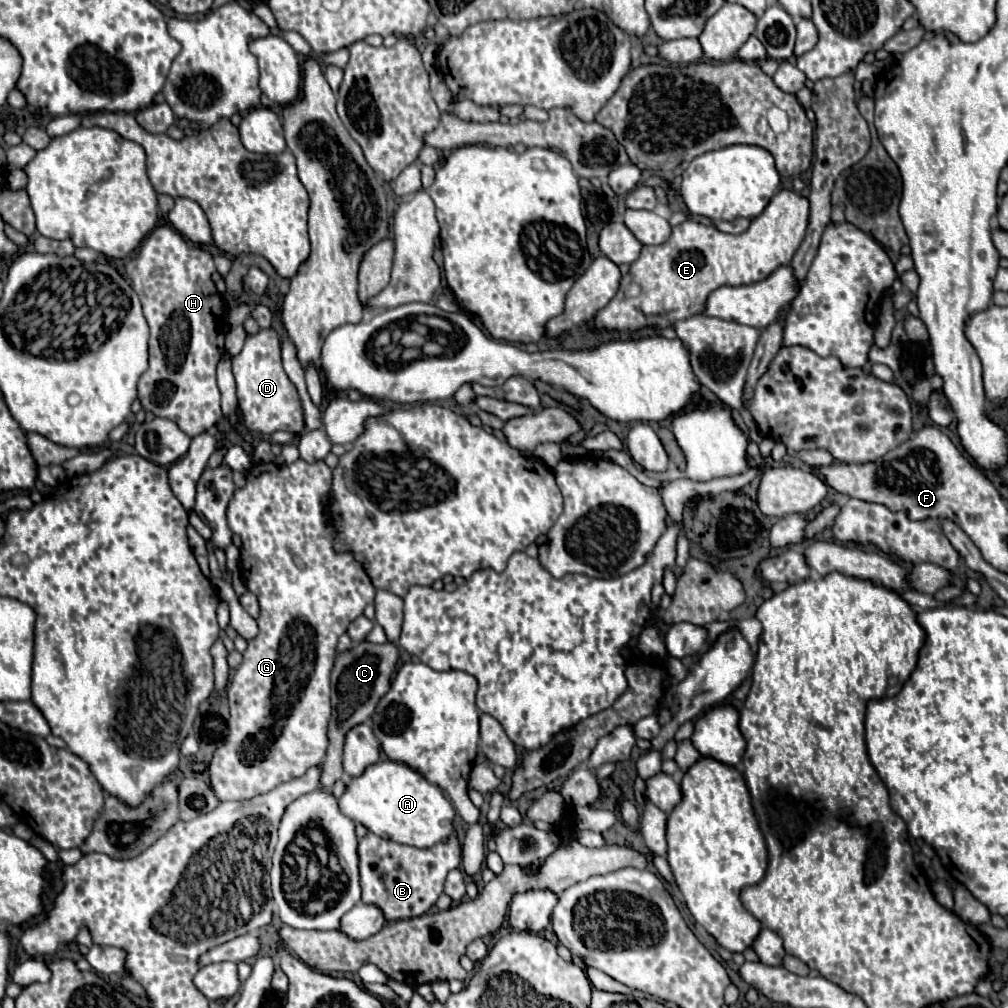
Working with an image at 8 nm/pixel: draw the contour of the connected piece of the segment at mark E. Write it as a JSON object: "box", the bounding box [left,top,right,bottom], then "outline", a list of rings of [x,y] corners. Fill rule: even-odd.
{"box":[594,190,810,332],"outline":[[[780,190],[770,200],[770,206],[766,206],[766,210],[758,218],[754,218],[750,228],[742,234],[726,234],[726,232],[716,230],[714,226],[704,226],[704,224],[686,220],[672,228],[672,236],[668,238],[666,244],[642,248],[640,258],[634,264],[630,264],[630,272],[628,272],[628,276],[624,276],[616,296],[610,300],[610,304],[606,308],[602,308],[598,312],[598,316],[594,318],[594,324],[598,328],[622,330],[622,332],[630,330],[632,332],[632,330],[638,330],[638,328],[650,326],[650,324],[670,326],[670,322],[700,314],[702,306],[712,290],[720,288],[724,284],[728,284],[728,286],[752,284],[752,282],[758,282],[758,280],[764,280],[766,276],[770,276],[778,266],[790,264],[794,252],[800,248],[800,244],[806,236],[808,220],[810,220],[810,202],[808,202],[808,198],[804,198],[802,194],[798,194],[794,190]],[[632,282],[640,288],[638,296],[634,296],[634,298],[632,298]]]}

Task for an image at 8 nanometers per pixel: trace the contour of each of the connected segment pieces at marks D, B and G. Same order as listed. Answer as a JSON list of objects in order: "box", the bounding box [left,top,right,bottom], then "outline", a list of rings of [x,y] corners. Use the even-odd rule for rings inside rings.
[{"box":[232,330,304,434],"outline":[[[260,330],[258,334],[248,336],[242,352],[232,358],[232,372],[238,388],[238,404],[248,430],[260,434],[272,434],[276,430],[298,434],[304,430],[302,404],[294,384],[282,368],[280,336],[274,330]]]},{"box":[358,832,462,920],"outline":[[[368,832],[358,842],[358,856],[360,856],[362,902],[382,906],[386,920],[400,920],[422,916],[436,904],[438,896],[442,894],[446,874],[460,866],[462,850],[456,832],[454,838],[450,838],[450,842],[432,846],[430,850],[402,846]]]},{"box":[208,460,374,800],"outline":[[[296,460],[294,464],[254,464],[250,468],[250,472],[246,474],[246,484],[242,488],[236,488],[230,504],[228,504],[228,526],[234,534],[238,534],[242,538],[242,576],[246,578],[246,586],[252,594],[256,594],[258,602],[260,602],[260,618],[258,618],[258,636],[254,640],[248,642],[246,652],[242,654],[244,660],[240,664],[240,668],[236,670],[232,682],[228,684],[228,704],[230,704],[230,718],[227,722],[227,731],[223,742],[217,746],[214,758],[208,766],[208,774],[210,774],[210,784],[216,792],[216,796],[220,800],[246,800],[246,798],[254,798],[258,794],[270,792],[274,790],[278,784],[300,778],[302,774],[306,774],[308,768],[318,766],[326,754],[328,748],[328,738],[326,738],[326,722],[330,720],[330,672],[334,666],[334,658],[336,658],[336,644],[338,638],[346,632],[346,626],[362,616],[364,608],[368,604],[374,602],[374,584],[370,580],[370,576],[364,572],[364,568],[358,564],[358,560],[354,558],[354,554],[350,550],[338,550],[334,546],[334,538],[336,538],[336,526],[330,520],[336,520],[336,514],[332,510],[328,510],[328,500],[334,502],[332,498],[332,470],[320,460],[320,462],[304,462],[304,460]],[[292,552],[296,552],[300,556],[300,560],[296,562],[292,558]]]}]

